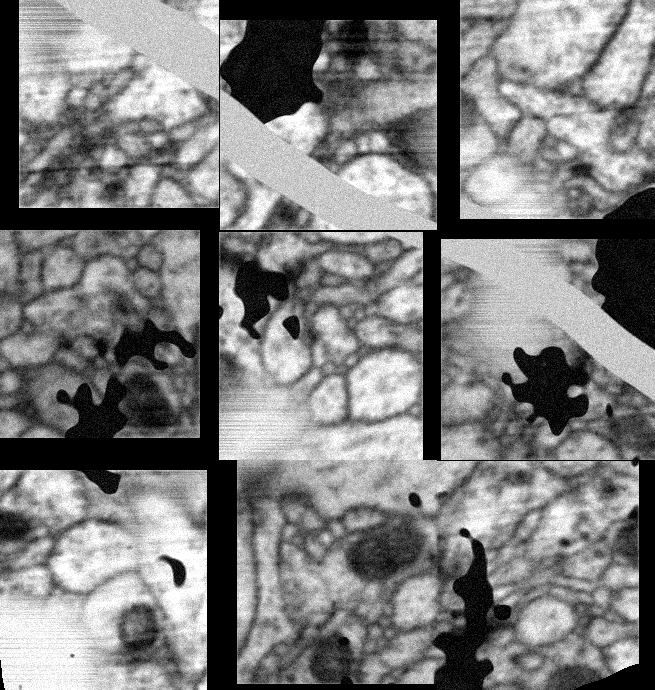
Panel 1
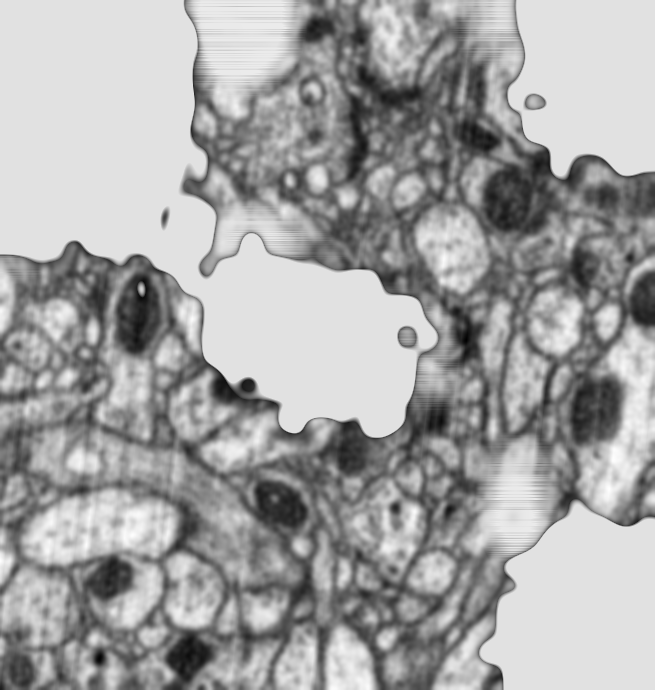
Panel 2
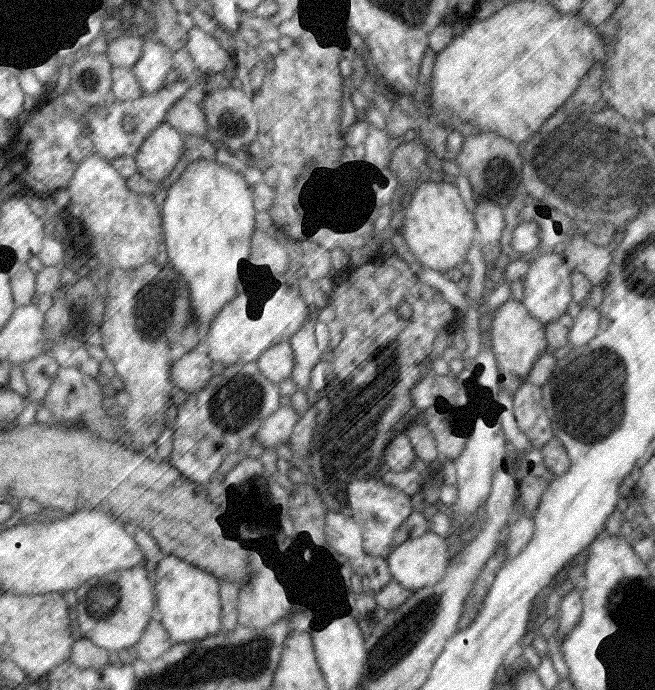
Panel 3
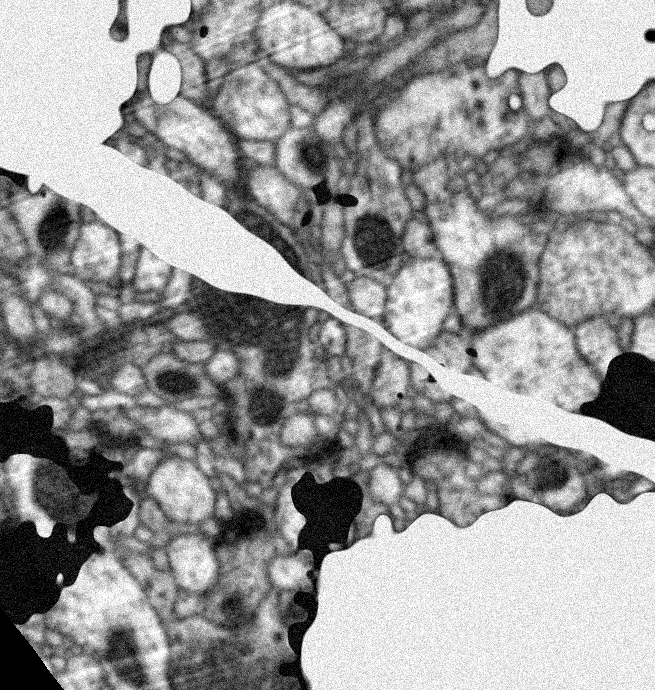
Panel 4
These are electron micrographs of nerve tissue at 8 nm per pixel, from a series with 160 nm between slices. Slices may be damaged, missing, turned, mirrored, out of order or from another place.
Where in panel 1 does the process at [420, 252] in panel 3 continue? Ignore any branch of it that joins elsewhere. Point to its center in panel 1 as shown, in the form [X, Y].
[378, 189]

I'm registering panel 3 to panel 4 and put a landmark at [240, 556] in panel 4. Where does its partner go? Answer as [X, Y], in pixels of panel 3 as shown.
[501, 239]

